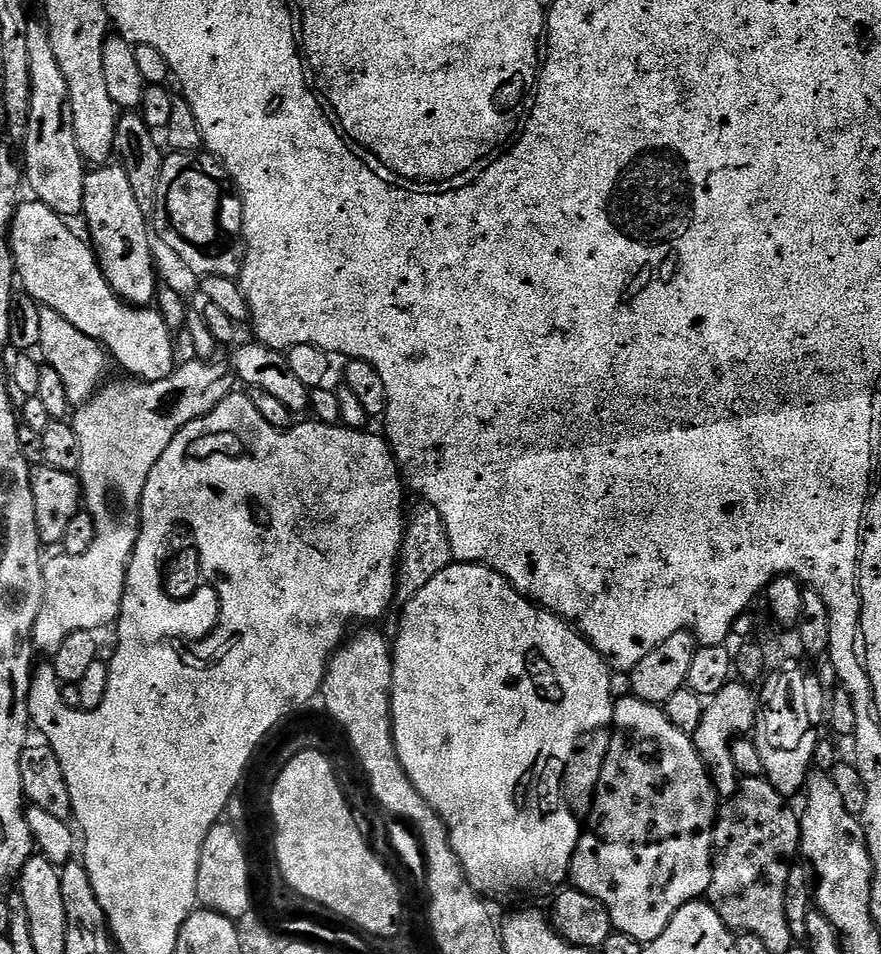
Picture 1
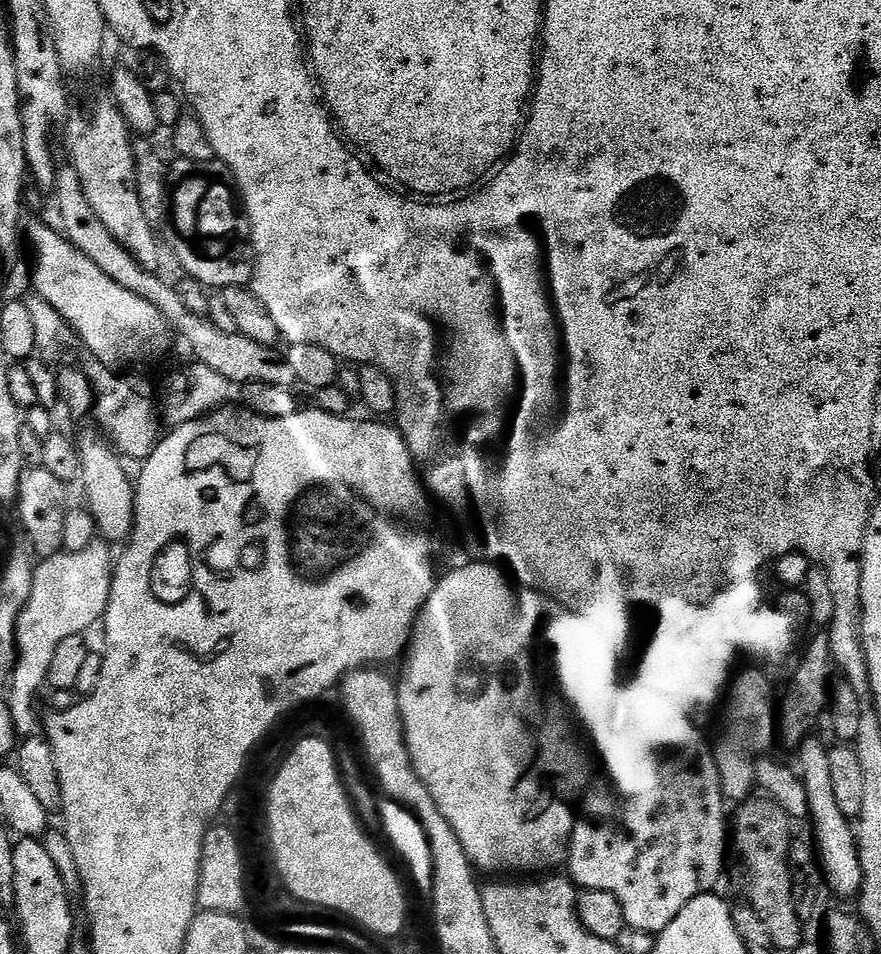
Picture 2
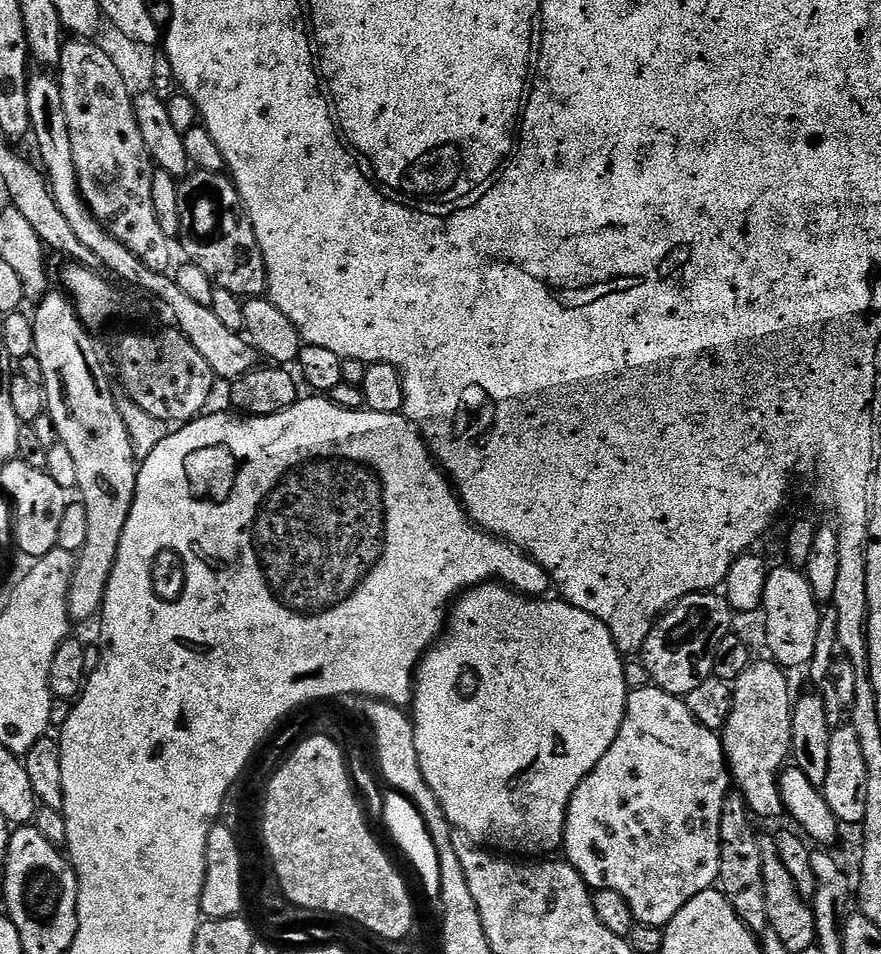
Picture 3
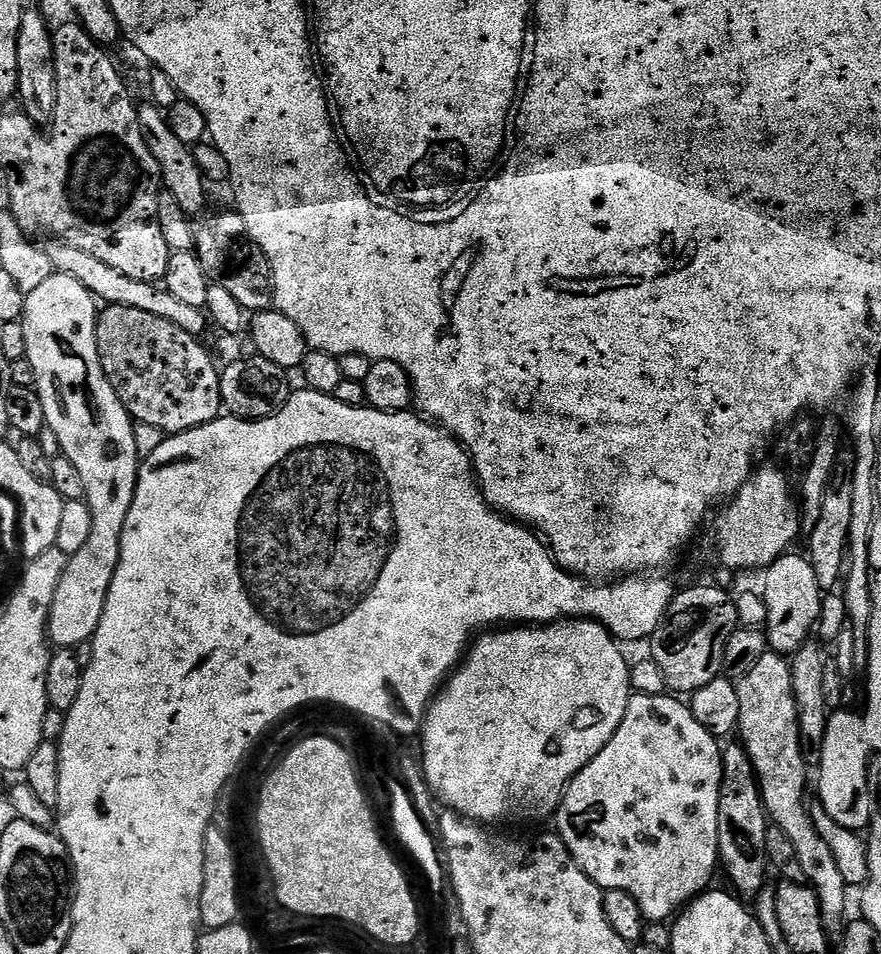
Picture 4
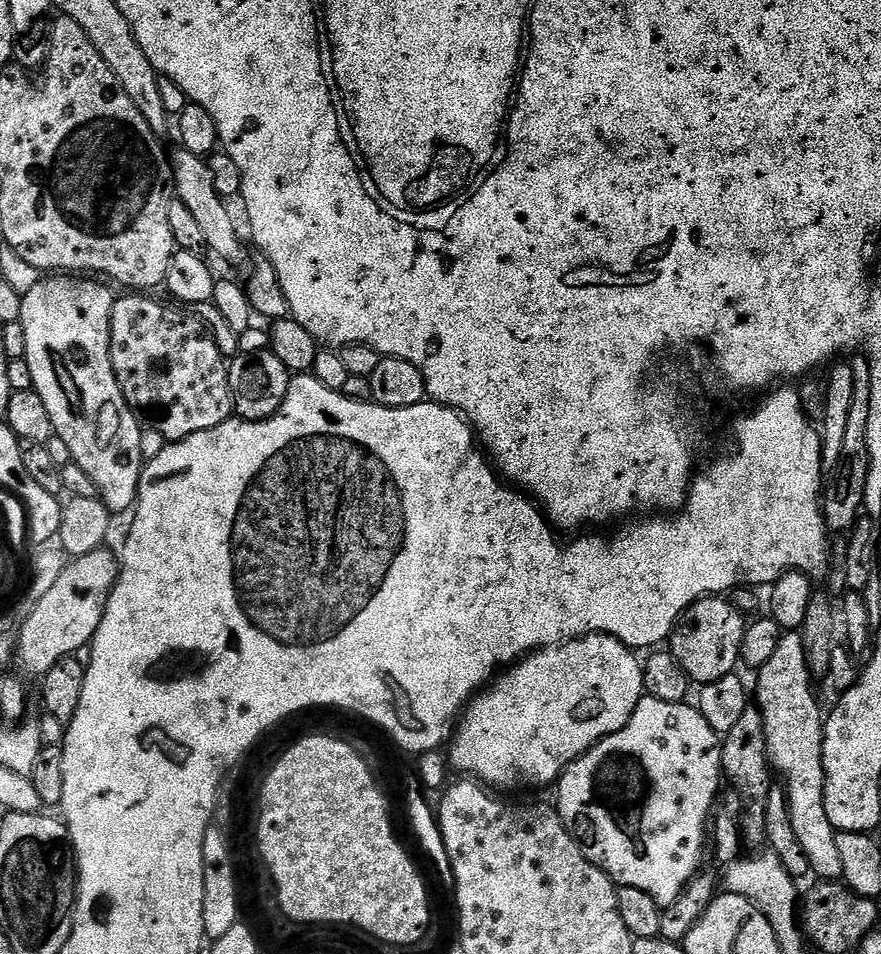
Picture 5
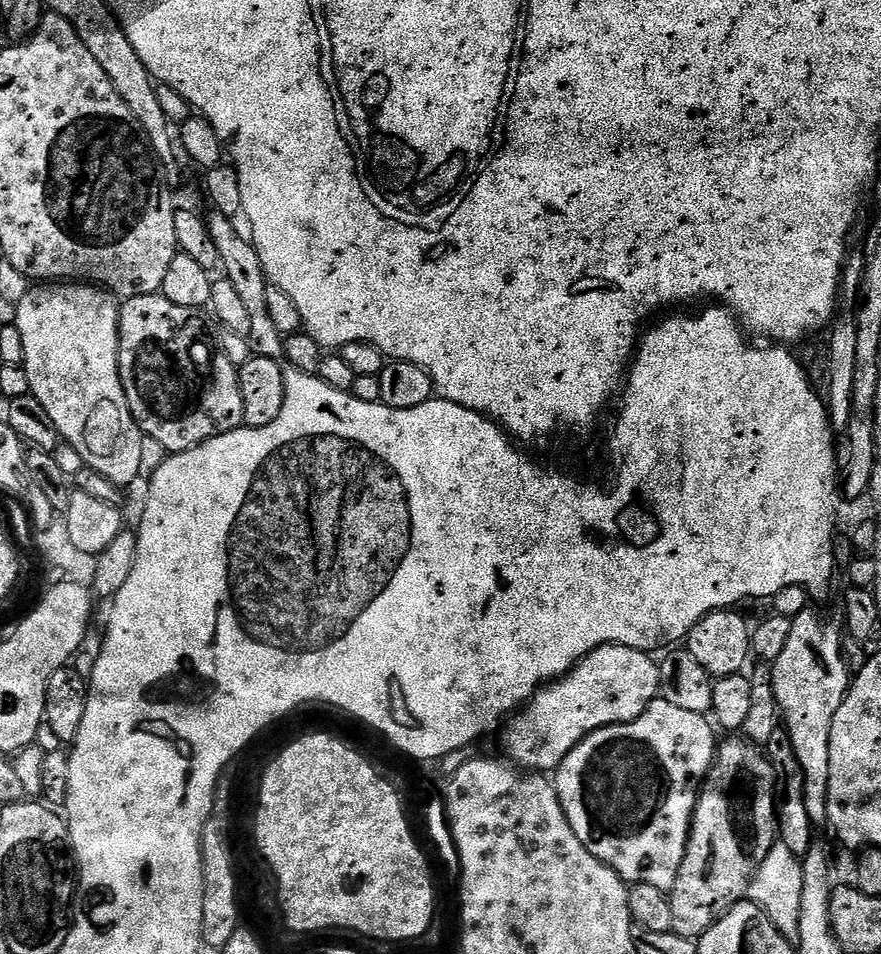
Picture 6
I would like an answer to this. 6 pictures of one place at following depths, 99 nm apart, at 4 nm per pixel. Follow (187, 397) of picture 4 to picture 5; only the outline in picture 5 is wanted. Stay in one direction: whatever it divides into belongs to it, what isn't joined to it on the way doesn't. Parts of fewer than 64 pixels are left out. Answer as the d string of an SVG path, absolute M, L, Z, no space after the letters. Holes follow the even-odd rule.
M124 294L121 300L119 297L112 302L110 362L130 410L141 425L158 431L168 442L185 440L190 434L226 424L233 415L226 358L195 314L171 303L159 304L148 296L151 295Z

